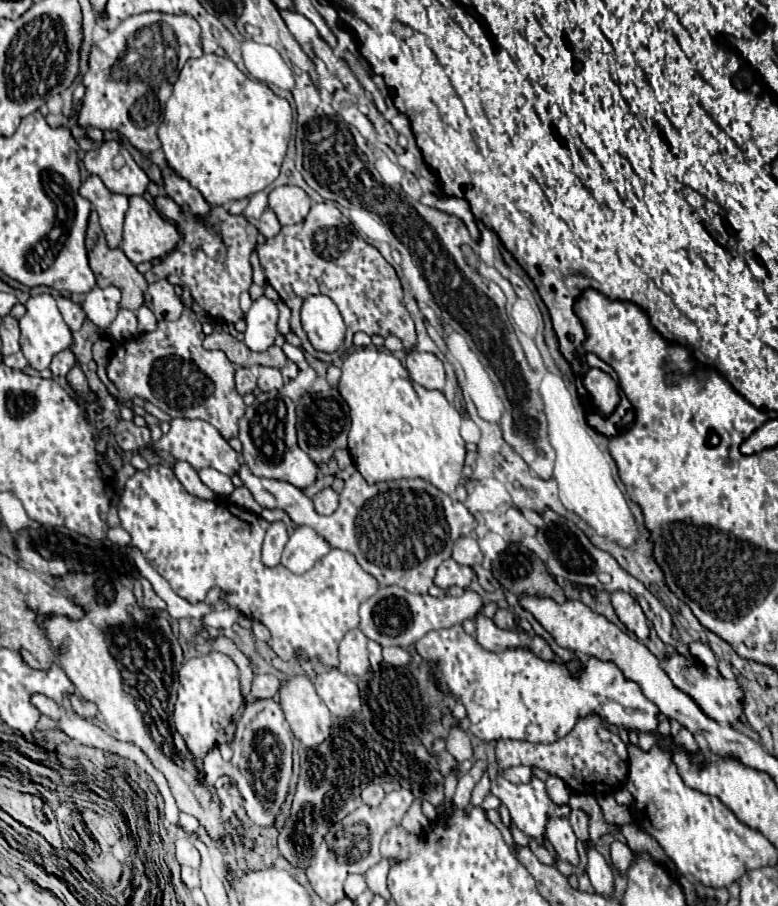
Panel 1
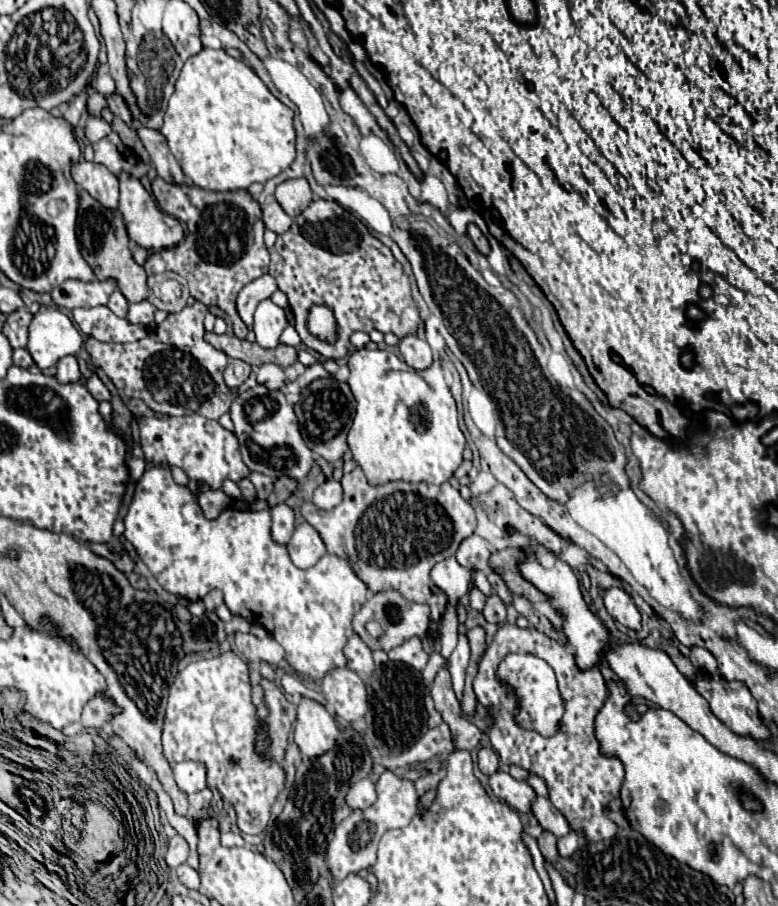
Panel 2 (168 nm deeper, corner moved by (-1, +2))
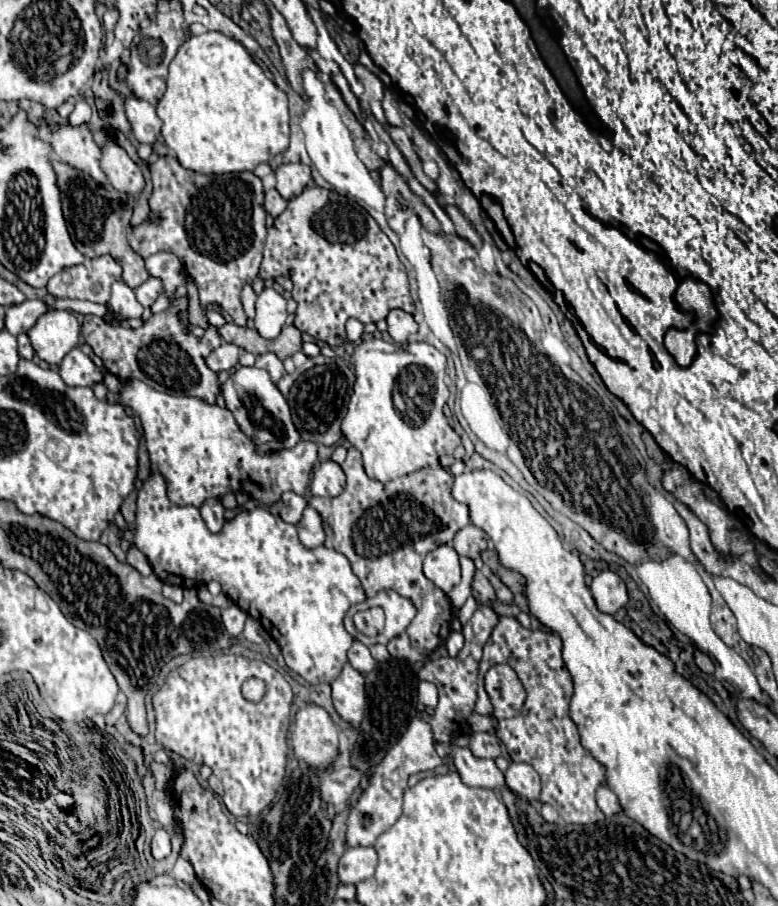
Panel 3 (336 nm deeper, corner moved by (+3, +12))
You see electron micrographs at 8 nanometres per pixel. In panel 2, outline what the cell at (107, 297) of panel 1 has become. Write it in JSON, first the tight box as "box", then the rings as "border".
{"box":[107,290,129,318],"border":[[[115,290],[109,298],[109,304],[107,304],[119,318],[125,318],[127,316],[127,310],[129,310],[129,302],[125,300],[125,296],[121,294],[121,290]]]}

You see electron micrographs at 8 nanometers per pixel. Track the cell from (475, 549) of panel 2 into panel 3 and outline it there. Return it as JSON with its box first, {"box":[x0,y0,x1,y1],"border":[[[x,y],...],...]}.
{"box":[453,524,487,558],"border":[[[469,524],[465,528],[461,528],[455,538],[453,538],[453,548],[459,556],[467,556],[467,558],[479,558],[481,550],[487,548],[487,536],[481,528]]]}

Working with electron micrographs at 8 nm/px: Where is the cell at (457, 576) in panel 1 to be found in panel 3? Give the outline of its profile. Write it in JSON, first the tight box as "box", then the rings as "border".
{"box":[423,544,461,592],"border":[[[447,544],[431,550],[423,560],[423,572],[435,586],[439,586],[443,592],[449,592],[461,582],[457,552]]]}

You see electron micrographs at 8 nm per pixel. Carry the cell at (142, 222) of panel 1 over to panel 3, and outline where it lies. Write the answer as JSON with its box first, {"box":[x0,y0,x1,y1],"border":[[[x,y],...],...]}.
{"box":[101,140,145,196],"border":[[[111,140],[111,144],[107,144],[107,148],[103,148],[101,168],[107,174],[113,188],[119,192],[125,192],[129,196],[137,196],[145,188],[141,168],[113,140]]]}

